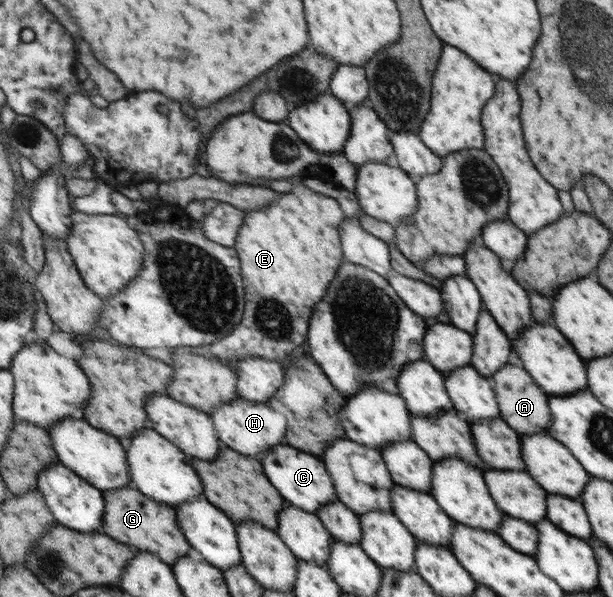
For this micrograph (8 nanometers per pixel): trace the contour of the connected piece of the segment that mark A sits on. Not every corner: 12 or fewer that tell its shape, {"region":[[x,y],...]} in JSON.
{"region":[[525,369],[490,378],[498,414],[521,434],[545,433],[547,394]]}

